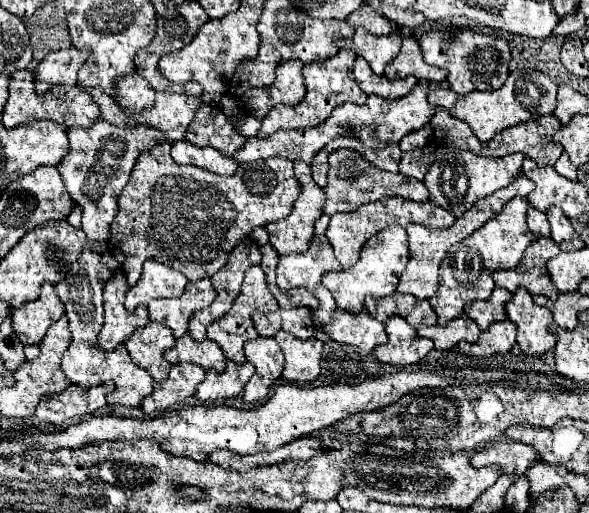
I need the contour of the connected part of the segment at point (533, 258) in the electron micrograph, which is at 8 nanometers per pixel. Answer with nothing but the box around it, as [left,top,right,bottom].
[494,237,560,301]

